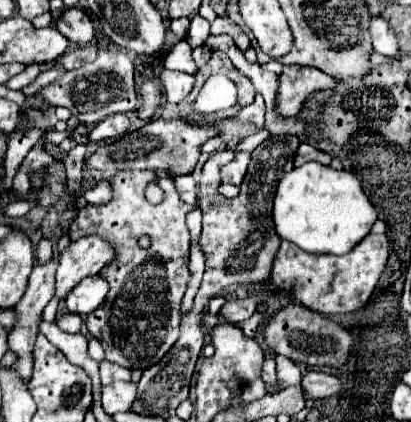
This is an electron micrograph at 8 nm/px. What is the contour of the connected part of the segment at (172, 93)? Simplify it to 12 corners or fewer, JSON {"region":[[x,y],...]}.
{"region":[[161,69],[161,91],[179,103],[193,89],[195,77]]}

